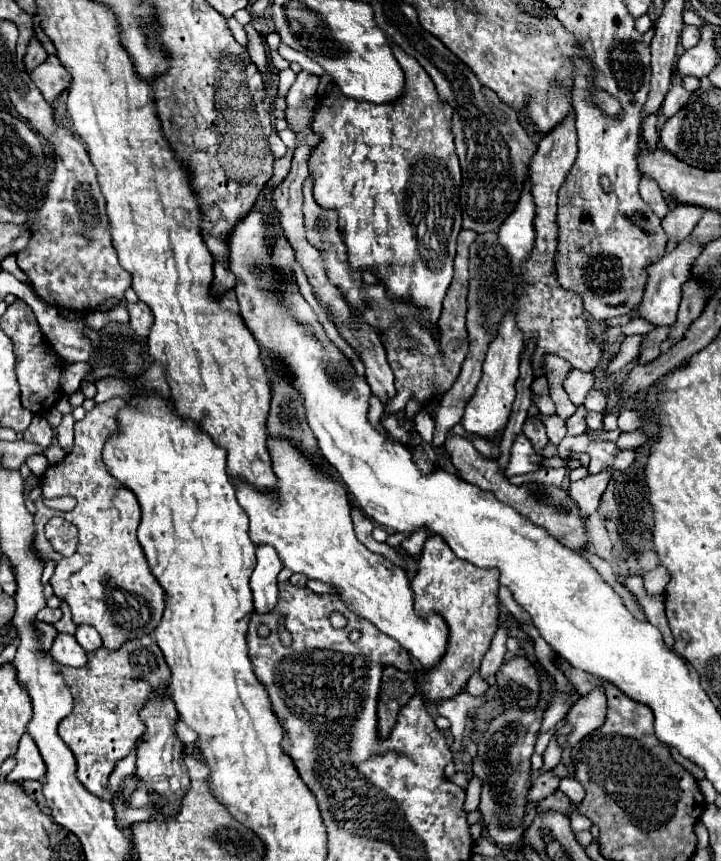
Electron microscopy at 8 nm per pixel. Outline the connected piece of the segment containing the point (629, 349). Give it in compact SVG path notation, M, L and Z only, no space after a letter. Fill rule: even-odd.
M640 335L626 337L626 339L622 341L622 347L620 347L618 355L614 357L614 361L610 363L610 367L608 367L604 373L606 373L606 375L612 375L612 373L620 371L622 367L626 367L628 363L636 361L636 359L638 359L638 345L640 345L640 339L642 339Z

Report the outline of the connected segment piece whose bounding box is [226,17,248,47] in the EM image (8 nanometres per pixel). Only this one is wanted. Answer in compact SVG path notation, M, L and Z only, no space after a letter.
M228 17L226 18L226 21L236 41L238 41L238 43L240 43L242 46L246 47L248 44L248 38L243 26L238 23L234 17Z

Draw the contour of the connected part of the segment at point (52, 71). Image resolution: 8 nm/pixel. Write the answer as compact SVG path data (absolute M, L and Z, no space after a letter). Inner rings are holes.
M55 55L49 57L49 63L42 63L40 67L36 67L30 73L34 85L42 91L44 99L48 103L52 103L56 99L58 93L62 93L64 89L68 89L70 85L70 77L68 71L60 65L60 61Z

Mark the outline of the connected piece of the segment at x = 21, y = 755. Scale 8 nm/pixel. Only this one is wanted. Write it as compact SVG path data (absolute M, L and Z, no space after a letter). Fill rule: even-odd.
M22 737L16 753L16 767L8 775L12 781L24 781L24 779L38 779L42 781L46 777L46 765L40 757L40 751L36 749L36 743L30 737Z

